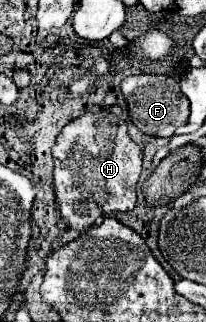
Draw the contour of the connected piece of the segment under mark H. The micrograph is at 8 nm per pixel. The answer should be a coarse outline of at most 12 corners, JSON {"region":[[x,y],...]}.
{"region":[[115,107],[69,121],[53,189],[69,229],[135,209],[143,151]]}

